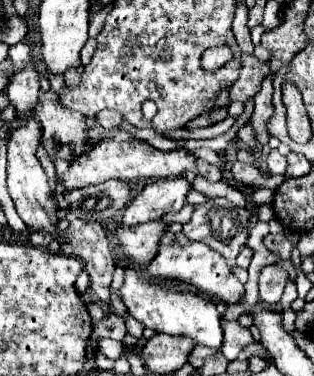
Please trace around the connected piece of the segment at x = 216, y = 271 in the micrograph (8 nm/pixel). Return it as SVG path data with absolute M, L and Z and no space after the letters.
M168 230L162 236L158 256L154 256L154 260L146 266L146 276L190 284L190 286L198 288L200 294L206 294L218 302L224 302L226 306L238 304L244 298L244 284L232 274L232 270L226 266L224 258L218 252L210 250L206 244L188 240L182 232L174 234Z

